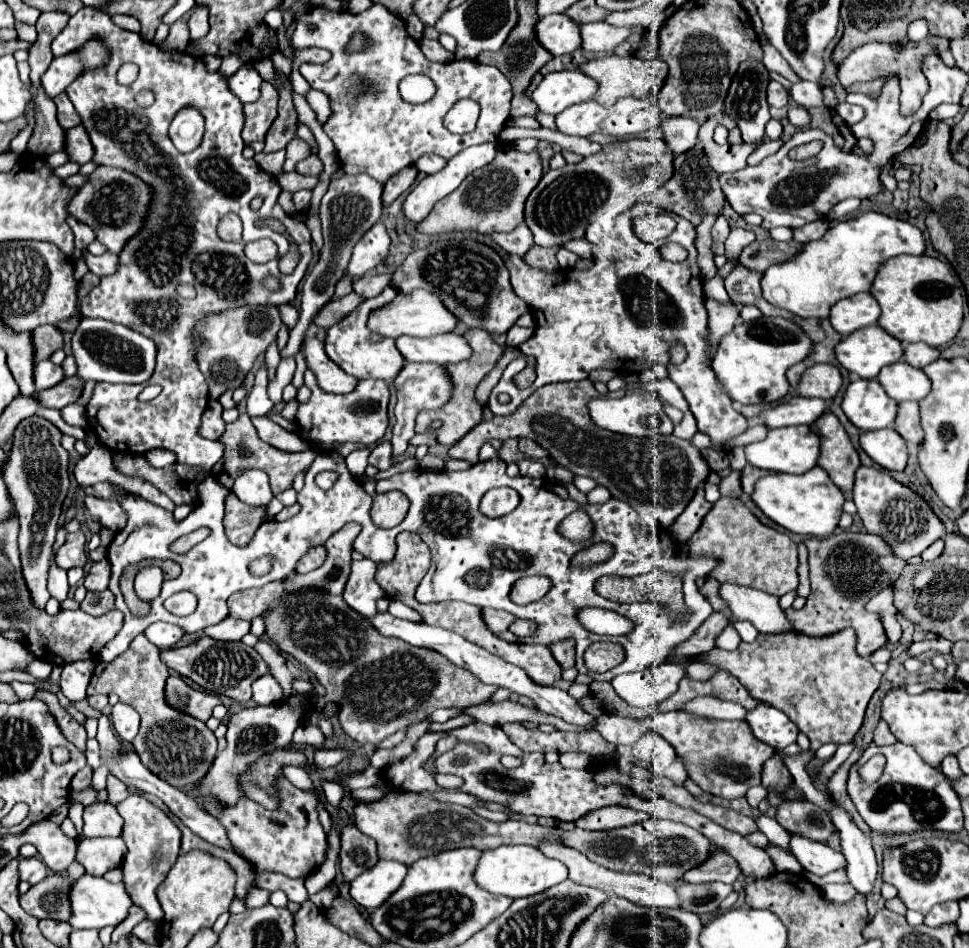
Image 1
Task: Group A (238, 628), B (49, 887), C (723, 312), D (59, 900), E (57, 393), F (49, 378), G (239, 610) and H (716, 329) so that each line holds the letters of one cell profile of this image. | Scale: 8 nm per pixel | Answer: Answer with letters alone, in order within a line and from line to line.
A
B D
C H
E
F
G

